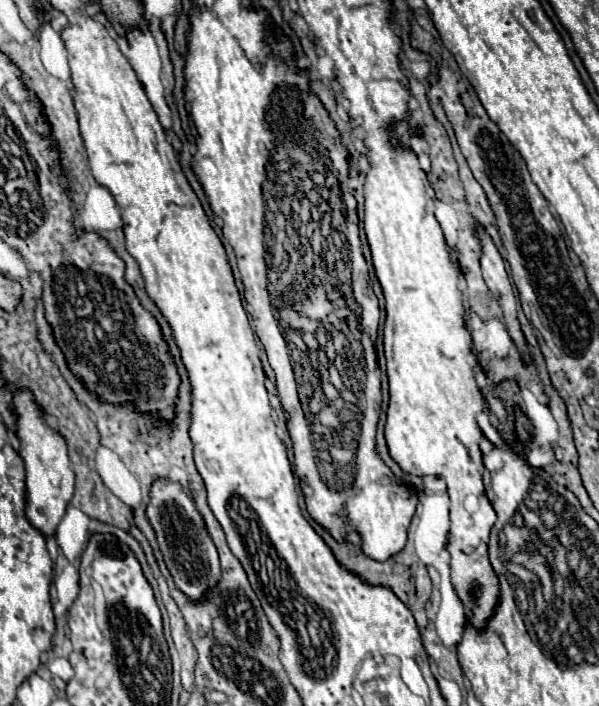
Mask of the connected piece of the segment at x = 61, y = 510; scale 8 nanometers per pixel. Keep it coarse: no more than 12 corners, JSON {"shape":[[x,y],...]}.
{"shape":[[13,397],[27,519],[53,537],[73,495],[65,439]]}

